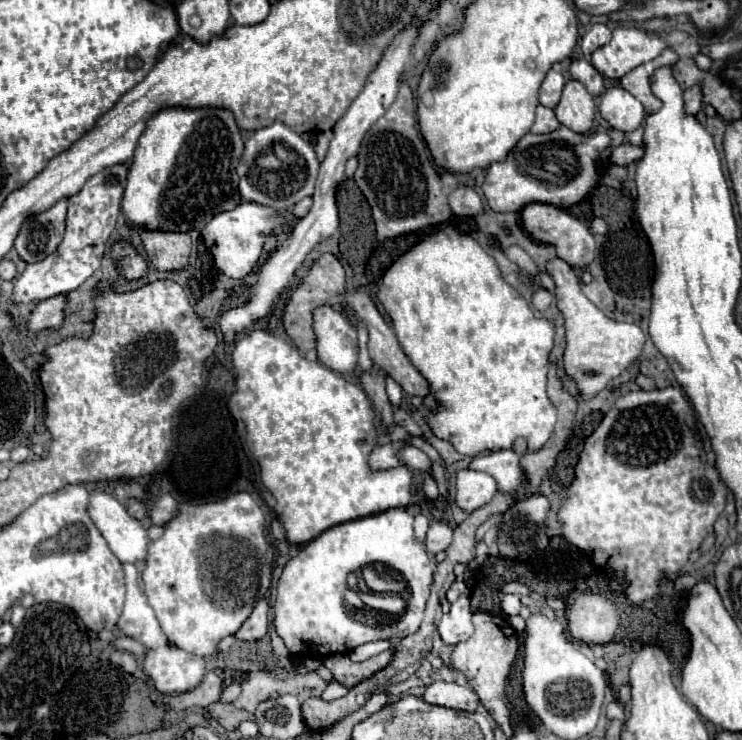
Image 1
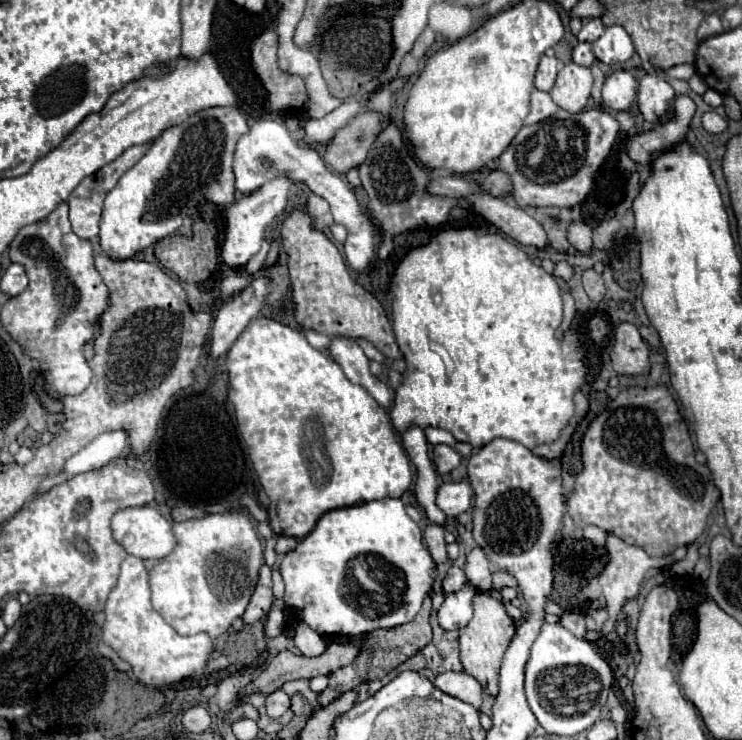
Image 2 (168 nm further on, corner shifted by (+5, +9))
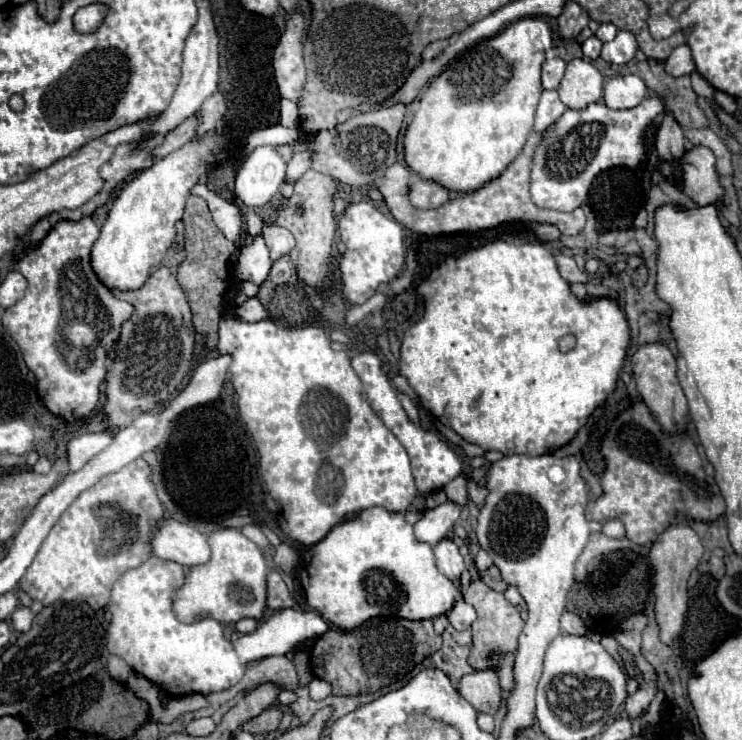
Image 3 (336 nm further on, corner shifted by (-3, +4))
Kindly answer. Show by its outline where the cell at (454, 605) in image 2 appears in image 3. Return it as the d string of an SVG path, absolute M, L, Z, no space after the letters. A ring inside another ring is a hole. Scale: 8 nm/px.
M459 600L459 602L455 602L455 606L447 614L447 618L449 618L449 622L451 622L451 626L455 630L467 630L473 624L473 620L477 618L477 614L475 614L473 606L469 606L467 602Z

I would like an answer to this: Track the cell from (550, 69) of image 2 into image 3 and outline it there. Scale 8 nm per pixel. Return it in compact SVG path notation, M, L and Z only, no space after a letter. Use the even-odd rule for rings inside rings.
M551 58L543 62L543 88L553 90L559 86L563 74L565 74L565 62L561 58Z

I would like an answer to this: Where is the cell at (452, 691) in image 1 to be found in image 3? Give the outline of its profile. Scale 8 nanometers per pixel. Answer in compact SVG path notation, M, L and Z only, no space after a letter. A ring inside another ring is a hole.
M493 668L475 670L467 676L463 676L457 684L457 690L477 712L495 714L503 700L499 676Z

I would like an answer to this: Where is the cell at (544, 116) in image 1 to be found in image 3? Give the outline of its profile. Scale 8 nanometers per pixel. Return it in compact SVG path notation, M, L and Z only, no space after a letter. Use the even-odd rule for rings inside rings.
M543 90L537 112L535 112L535 130L547 130L553 122L561 118L567 106L559 100L555 90Z

